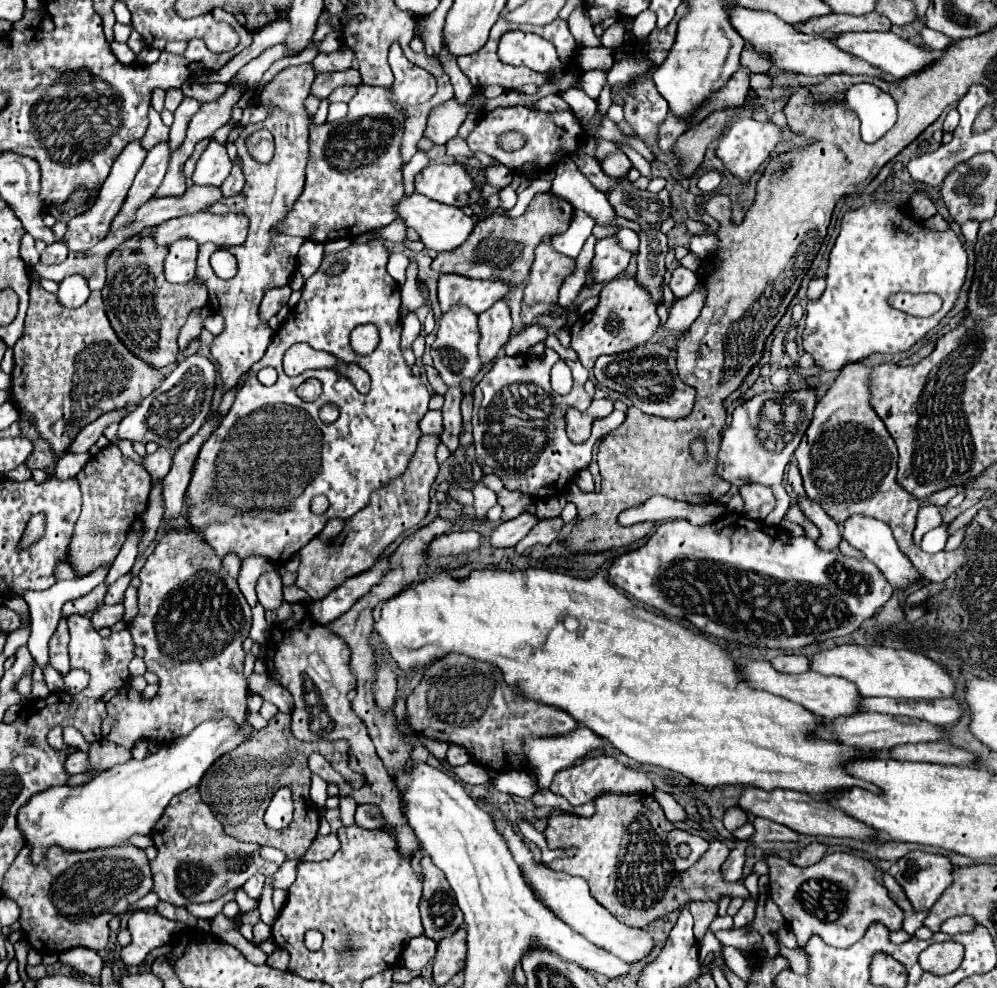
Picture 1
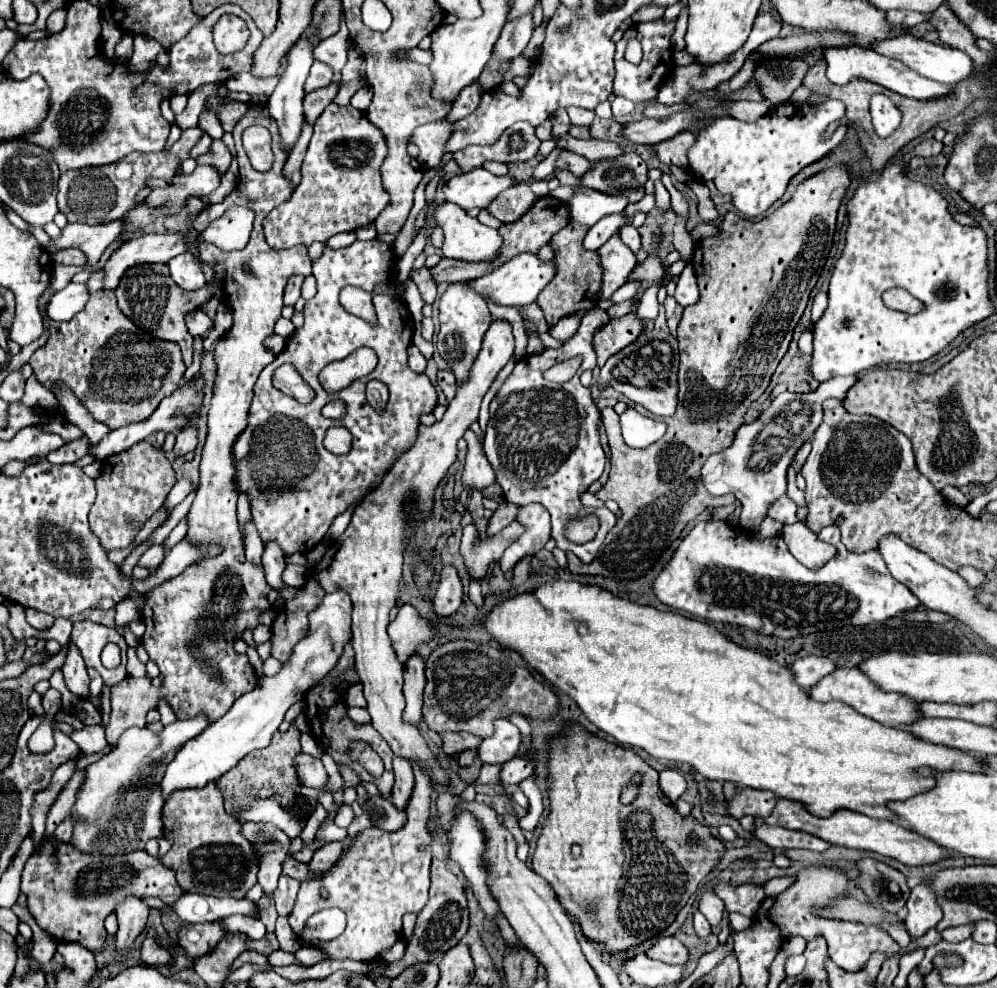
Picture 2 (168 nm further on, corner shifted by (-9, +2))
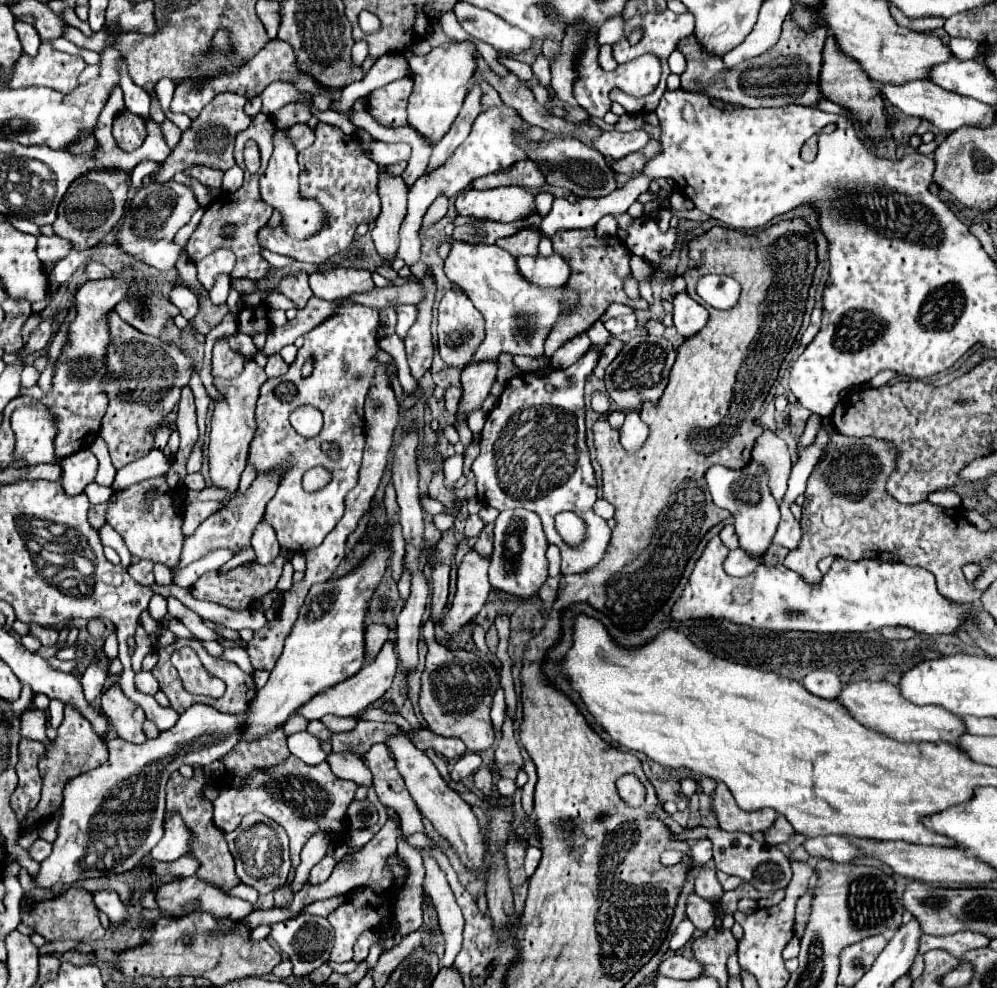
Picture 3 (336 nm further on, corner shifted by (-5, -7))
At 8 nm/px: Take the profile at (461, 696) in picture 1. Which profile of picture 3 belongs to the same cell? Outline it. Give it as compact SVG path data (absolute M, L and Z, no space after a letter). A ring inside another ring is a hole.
M434 640L428 644L426 668L422 672L422 718L428 722L428 728L438 736L460 738L472 752L488 750L494 740L490 704L498 686L500 674L492 664L488 664L486 658L466 650L448 650Z

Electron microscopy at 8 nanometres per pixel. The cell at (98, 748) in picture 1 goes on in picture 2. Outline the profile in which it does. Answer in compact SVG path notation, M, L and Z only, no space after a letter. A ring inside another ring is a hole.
M76 771L46 817L46 841L42 849L36 849L22 871L22 893L28 897L28 911L36 923L48 931L56 941L80 943L90 951L100 951L106 943L104 919L114 913L118 901L126 897L160 897L166 905L176 901L184 891L174 879L174 871L164 867L160 859L146 851L134 851L126 855L92 855L74 849L70 843L62 843L54 837L56 825L71 815L78 789L86 771Z

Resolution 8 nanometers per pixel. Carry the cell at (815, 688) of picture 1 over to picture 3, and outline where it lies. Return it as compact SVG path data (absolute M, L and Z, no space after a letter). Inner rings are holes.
M856 682L848 684L838 702L850 710L850 714L866 724L872 730L880 730L882 734L896 738L900 742L926 740L926 742L952 742L958 734L966 734L966 726L962 726L962 716L942 710L942 706L918 706L910 704L910 700L902 698L898 686L888 682Z

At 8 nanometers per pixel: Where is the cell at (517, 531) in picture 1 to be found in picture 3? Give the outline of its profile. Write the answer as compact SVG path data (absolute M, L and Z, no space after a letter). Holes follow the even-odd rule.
M474 550L468 552L458 568L458 588L450 610L440 618L440 626L446 634L456 634L464 624L474 618L488 600L488 558L480 558Z

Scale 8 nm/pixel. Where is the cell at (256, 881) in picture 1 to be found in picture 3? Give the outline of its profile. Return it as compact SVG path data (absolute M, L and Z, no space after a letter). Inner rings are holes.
M250 812L242 818L238 830L224 834L228 842L230 854L236 862L236 874L242 884L256 888L260 894L274 892L282 886L290 872L290 854L288 854L288 836L282 826L278 826L272 818L266 818L260 812Z

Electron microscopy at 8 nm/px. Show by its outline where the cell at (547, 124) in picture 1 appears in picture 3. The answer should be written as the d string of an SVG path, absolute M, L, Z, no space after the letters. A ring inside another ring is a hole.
M440 196L436 198L436 202L428 208L426 216L424 216L424 224L422 224L422 230L420 230L420 236L426 232L426 228L430 228L432 224L436 224L448 210L448 198L446 196Z

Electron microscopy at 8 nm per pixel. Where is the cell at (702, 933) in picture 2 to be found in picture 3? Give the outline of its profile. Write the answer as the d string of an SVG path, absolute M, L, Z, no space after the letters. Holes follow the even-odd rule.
M684 918L684 920L680 922L680 926L676 928L676 932L672 934L672 938L670 938L670 948L672 948L672 950L682 948L682 946L692 938L694 930L696 930L694 924L692 924L688 918Z

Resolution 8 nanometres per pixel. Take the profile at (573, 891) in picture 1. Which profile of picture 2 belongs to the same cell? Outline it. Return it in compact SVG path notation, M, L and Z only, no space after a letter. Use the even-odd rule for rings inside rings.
M660 937L648 951L646 955L650 959L658 959L662 963L670 965L682 965L688 959L688 949L676 939L676 937Z

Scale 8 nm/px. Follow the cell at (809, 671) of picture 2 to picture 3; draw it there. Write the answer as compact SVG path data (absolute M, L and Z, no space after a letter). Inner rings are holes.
M814 670L810 672L804 680L802 680L804 688L818 696L818 698L826 698L826 700L836 700L838 694L842 692L842 682L834 672L828 670Z

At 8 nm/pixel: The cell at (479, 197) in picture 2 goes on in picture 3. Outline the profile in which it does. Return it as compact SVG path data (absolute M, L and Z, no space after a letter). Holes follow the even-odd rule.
M502 186L492 190L466 190L456 198L456 212L460 216L474 216L478 220L494 220L510 224L524 220L536 212L534 194L522 186Z

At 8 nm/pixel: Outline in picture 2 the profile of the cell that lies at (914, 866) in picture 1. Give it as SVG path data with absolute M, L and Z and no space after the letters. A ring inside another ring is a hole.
M924 877L912 889L910 899L906 903L908 919L904 919L904 923L912 937L922 937L930 927L936 927L936 923L942 919L942 909L938 909L932 879L934 877Z

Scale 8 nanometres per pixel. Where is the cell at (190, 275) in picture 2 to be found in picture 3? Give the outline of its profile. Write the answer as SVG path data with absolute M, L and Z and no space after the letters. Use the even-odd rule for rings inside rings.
M172 286L172 292L170 292L170 300L174 306L180 308L180 314L186 318L186 320L194 320L194 316L198 314L198 298L194 296L192 290L184 288L184 286Z

